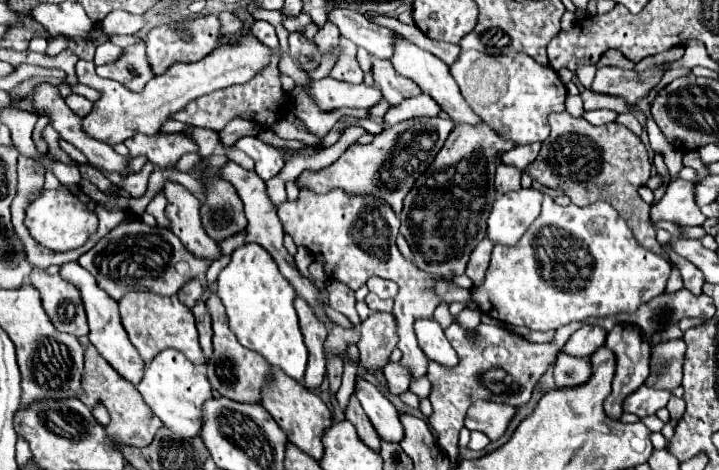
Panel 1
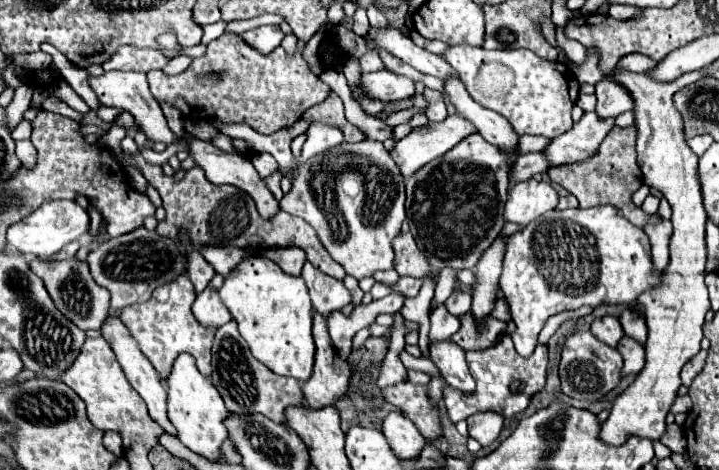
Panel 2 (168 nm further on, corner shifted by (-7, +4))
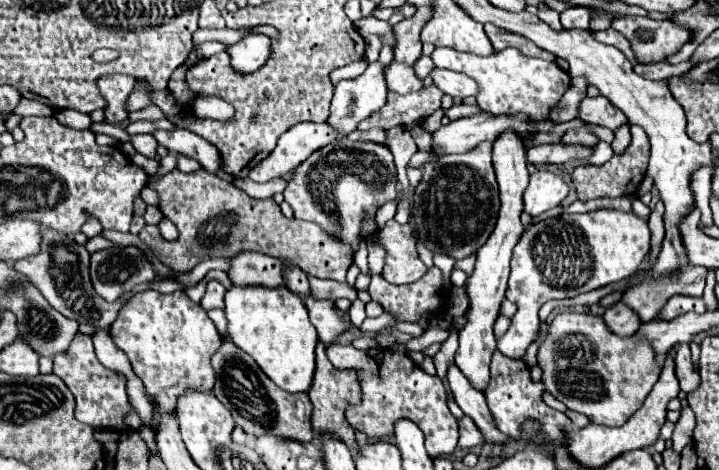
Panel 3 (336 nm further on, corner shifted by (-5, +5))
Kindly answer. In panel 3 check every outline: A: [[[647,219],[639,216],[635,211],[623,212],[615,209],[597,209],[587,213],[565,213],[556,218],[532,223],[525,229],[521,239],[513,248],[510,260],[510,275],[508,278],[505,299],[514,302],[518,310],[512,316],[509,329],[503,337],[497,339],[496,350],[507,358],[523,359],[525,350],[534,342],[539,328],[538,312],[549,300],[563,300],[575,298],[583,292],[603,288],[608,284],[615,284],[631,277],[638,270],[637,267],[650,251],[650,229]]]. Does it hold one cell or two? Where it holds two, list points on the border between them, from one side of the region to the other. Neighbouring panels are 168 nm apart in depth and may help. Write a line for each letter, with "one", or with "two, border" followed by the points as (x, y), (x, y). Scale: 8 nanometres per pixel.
A: one

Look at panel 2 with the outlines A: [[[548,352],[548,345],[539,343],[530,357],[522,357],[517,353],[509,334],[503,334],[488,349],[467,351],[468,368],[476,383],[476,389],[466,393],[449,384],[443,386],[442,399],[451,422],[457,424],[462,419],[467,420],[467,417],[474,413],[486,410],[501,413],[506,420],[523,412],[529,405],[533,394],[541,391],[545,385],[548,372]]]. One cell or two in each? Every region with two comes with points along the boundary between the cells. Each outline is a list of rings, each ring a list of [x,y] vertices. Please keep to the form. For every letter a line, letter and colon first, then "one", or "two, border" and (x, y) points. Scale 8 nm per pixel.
A: one

